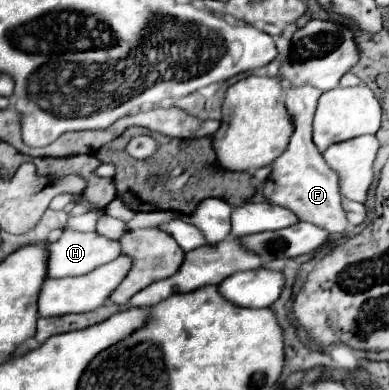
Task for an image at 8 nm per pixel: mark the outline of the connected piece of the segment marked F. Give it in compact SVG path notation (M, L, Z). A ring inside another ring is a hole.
M300 85L300 87L288 87L286 91L286 107L296 121L296 131L290 139L290 145L280 159L274 161L272 175L264 183L264 197L280 207L288 207L290 211L296 211L300 215L300 221L316 223L318 227L324 227L330 233L346 233L350 229L350 223L346 219L344 211L344 195L340 191L340 177L336 171L332 171L320 151L316 151L316 145L312 143L312 117L316 111L318 97L322 95L320 89L312 85Z

